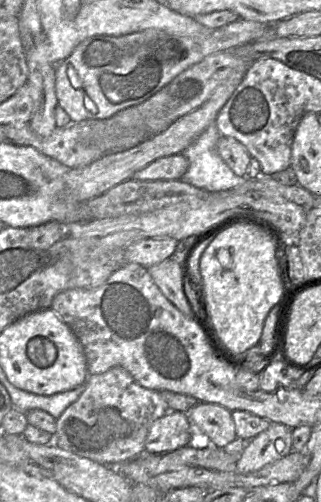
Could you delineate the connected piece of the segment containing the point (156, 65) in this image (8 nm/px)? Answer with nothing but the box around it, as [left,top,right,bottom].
[55,18,273,122]

